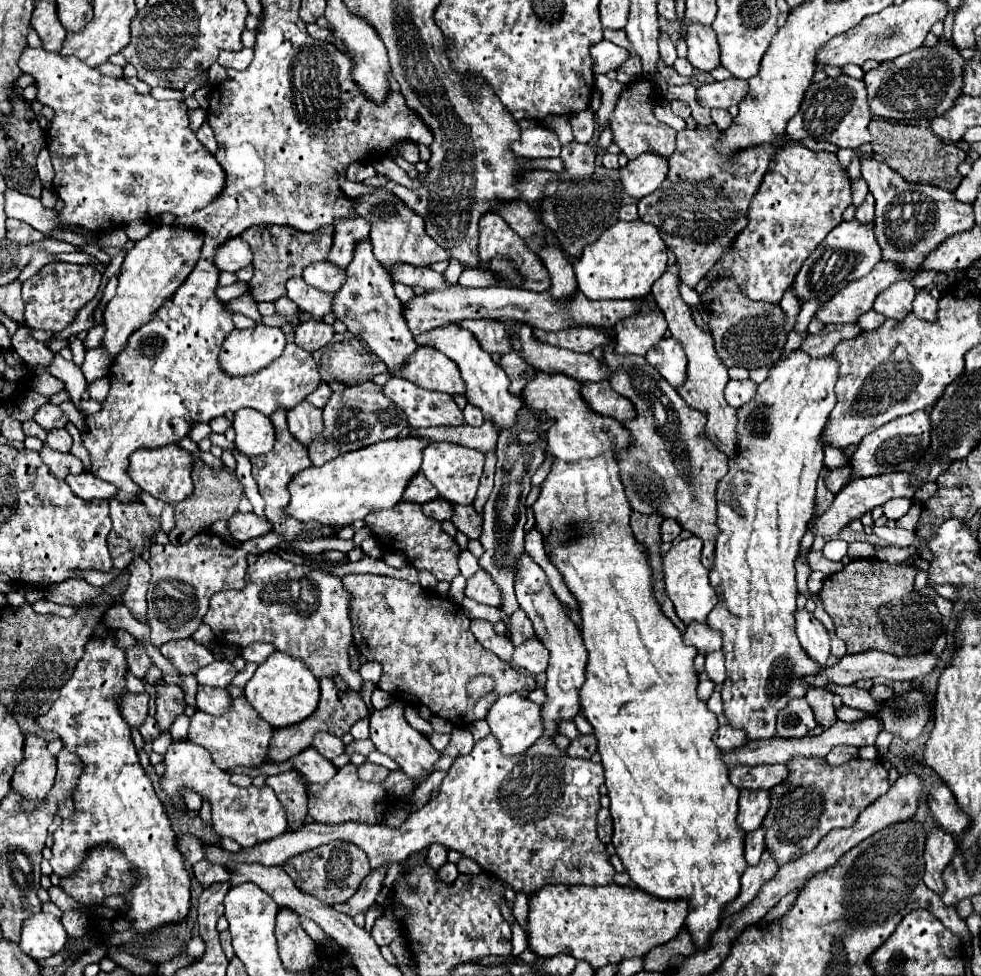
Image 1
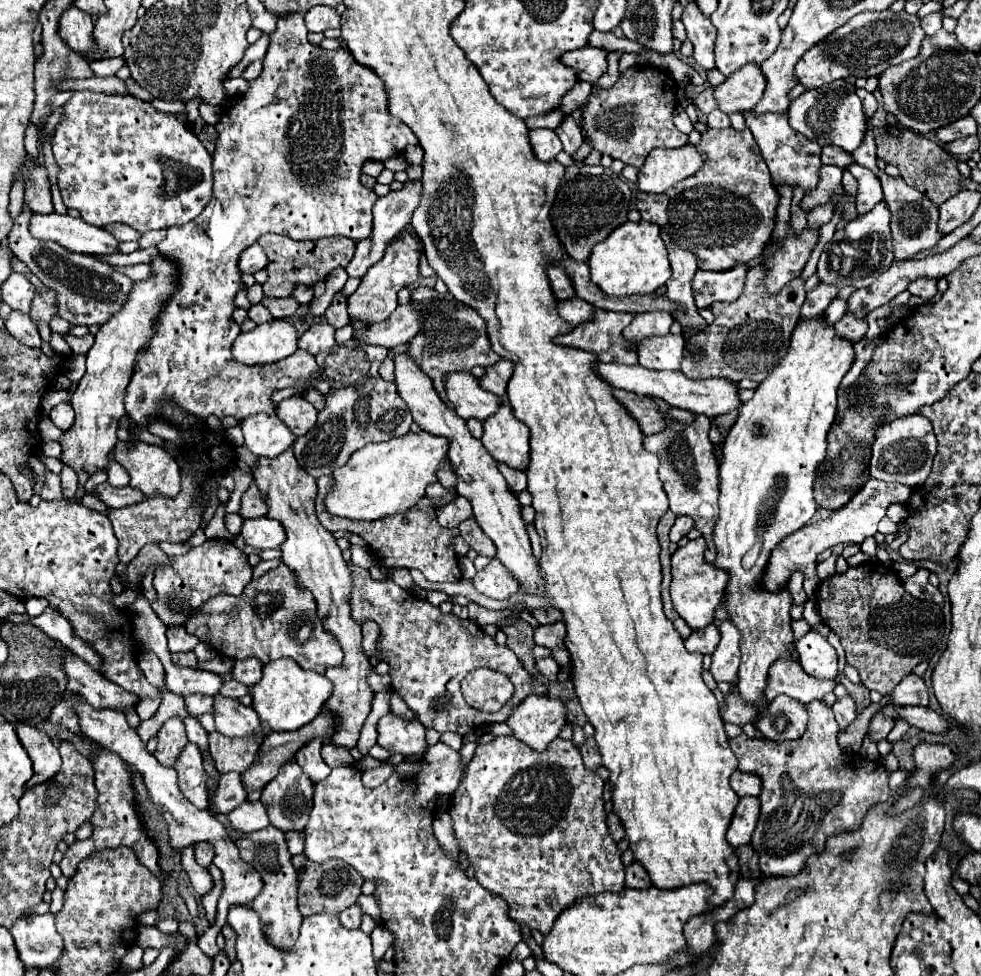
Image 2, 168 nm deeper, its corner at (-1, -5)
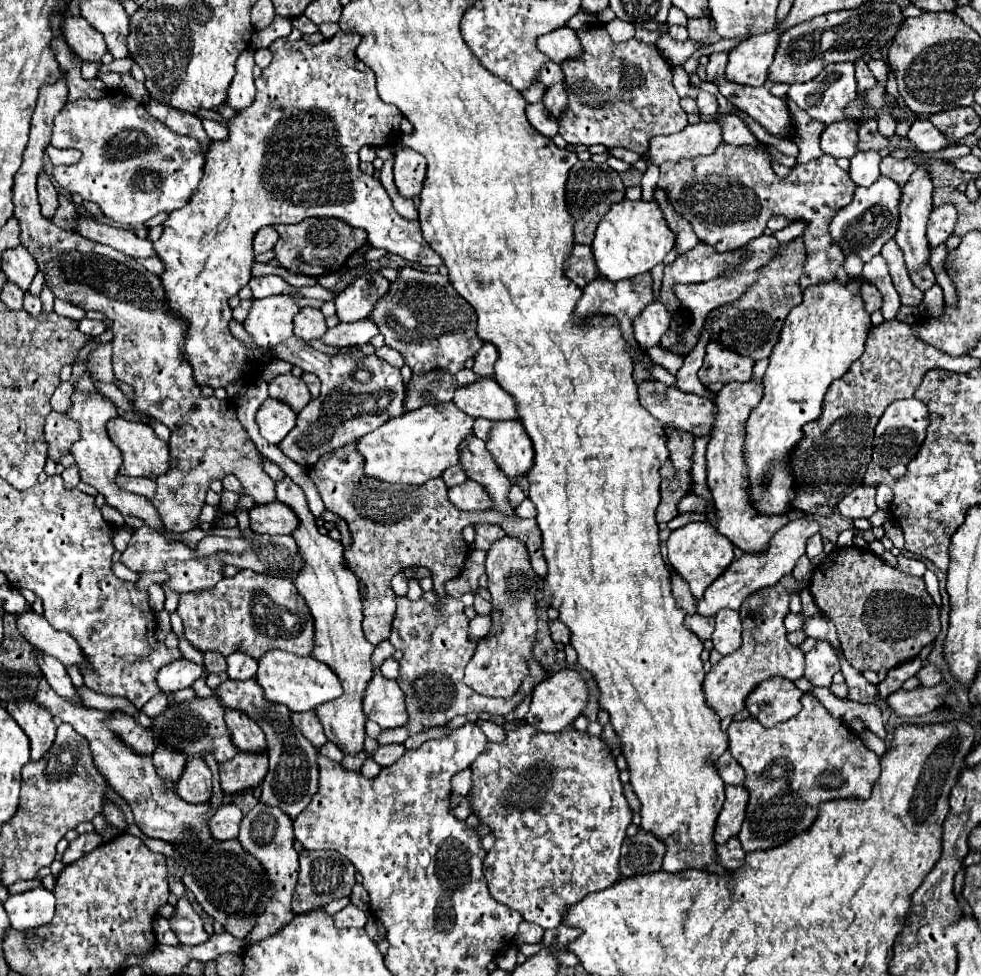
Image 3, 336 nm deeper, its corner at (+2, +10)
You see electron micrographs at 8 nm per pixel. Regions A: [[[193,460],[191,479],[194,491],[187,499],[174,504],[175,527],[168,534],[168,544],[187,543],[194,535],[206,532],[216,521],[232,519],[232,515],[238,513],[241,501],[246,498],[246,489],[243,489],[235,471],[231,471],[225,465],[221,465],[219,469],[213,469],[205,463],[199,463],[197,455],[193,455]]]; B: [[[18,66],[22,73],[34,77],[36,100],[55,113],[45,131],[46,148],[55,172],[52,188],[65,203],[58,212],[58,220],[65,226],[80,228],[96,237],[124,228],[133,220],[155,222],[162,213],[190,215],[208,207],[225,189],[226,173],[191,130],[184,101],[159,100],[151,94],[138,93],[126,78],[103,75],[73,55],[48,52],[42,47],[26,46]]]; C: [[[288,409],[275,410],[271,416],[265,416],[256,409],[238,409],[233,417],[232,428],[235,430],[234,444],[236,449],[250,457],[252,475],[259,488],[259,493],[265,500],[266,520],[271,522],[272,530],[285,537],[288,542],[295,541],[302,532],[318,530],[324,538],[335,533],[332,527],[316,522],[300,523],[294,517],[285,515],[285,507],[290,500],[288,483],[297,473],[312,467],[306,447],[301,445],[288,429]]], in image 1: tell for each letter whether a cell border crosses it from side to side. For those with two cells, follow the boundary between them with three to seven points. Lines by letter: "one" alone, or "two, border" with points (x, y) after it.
A: one
B: one
C: two, border (269, 416), (268, 419), (273, 424), (275, 433), (273, 446), (263, 454), (250, 457)

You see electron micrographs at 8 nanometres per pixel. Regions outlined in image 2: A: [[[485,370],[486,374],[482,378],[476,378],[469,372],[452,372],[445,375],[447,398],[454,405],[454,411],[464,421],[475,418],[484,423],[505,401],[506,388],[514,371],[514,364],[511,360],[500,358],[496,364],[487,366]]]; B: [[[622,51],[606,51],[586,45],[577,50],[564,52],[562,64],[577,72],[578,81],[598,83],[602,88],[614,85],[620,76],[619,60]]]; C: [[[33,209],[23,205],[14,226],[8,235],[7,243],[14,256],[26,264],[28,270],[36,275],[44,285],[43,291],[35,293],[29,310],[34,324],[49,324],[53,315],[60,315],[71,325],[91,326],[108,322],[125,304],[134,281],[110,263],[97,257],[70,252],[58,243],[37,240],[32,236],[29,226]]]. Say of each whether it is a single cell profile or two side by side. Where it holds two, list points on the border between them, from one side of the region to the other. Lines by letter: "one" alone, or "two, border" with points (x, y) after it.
A: two, border (479, 378), (478, 382), (487, 391), (491, 391), (495, 395), (504, 398)
B: two, border (609, 51), (606, 57), (607, 67), (596, 80), (597, 82)
C: two, border (44, 287), (47, 287), (56, 296), (57, 313)

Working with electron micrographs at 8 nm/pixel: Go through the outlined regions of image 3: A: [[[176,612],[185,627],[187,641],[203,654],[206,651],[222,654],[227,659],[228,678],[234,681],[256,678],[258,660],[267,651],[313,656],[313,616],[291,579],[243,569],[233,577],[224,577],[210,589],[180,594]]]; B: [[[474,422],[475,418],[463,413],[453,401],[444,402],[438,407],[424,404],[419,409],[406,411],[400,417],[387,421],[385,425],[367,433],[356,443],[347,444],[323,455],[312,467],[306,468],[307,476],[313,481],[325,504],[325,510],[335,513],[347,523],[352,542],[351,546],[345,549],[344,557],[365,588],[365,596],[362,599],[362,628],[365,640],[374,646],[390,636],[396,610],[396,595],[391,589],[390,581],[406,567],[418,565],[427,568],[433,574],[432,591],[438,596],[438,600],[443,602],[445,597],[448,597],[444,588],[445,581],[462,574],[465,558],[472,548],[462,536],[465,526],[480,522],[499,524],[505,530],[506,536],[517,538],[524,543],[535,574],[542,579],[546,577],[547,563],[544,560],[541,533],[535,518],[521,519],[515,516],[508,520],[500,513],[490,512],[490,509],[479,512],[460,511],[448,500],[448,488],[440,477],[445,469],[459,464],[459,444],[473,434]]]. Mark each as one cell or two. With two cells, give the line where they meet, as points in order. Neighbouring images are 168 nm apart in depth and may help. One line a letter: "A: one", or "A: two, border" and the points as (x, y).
A: two, border (225, 657), (232, 652), (242, 651), (257, 660)
B: two, border (356, 443), (356, 451), (363, 460), (362, 473), (369, 478), (407, 485), (439, 478)

